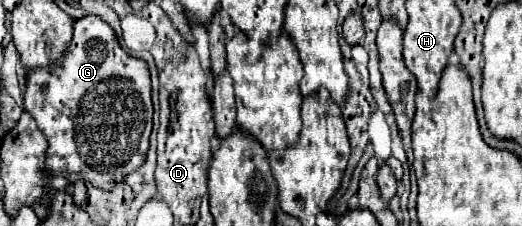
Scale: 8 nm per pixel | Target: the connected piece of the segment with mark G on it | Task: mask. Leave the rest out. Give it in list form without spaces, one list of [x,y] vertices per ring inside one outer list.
[[[83,16],[73,24],[73,40],[65,56],[49,68],[31,70],[25,84],[25,110],[49,140],[47,168],[55,174],[75,172],[85,182],[109,190],[127,174],[135,172],[147,156],[151,134],[151,78],[145,60],[129,56],[113,32],[99,16]]]

